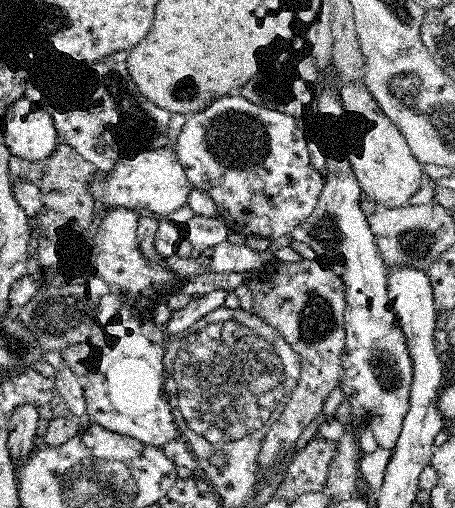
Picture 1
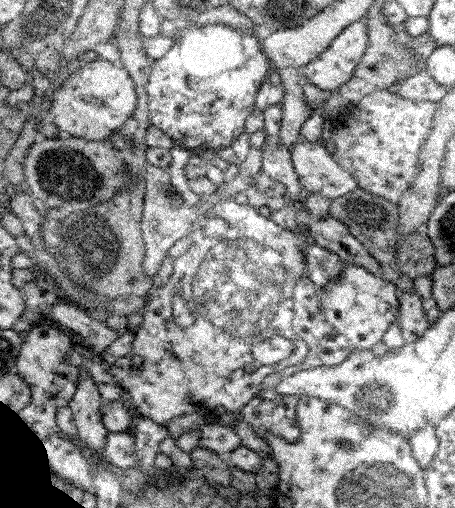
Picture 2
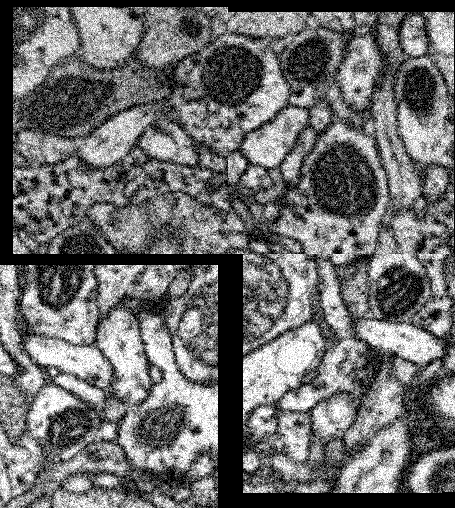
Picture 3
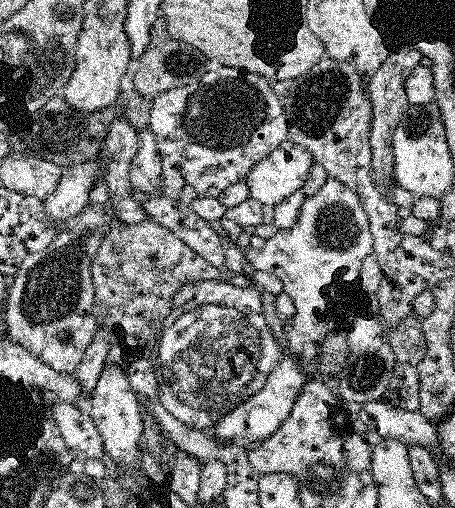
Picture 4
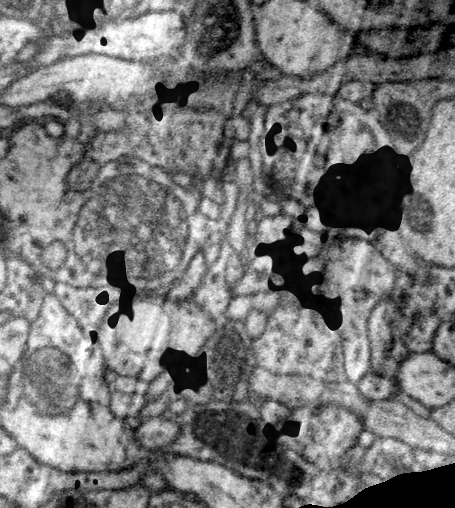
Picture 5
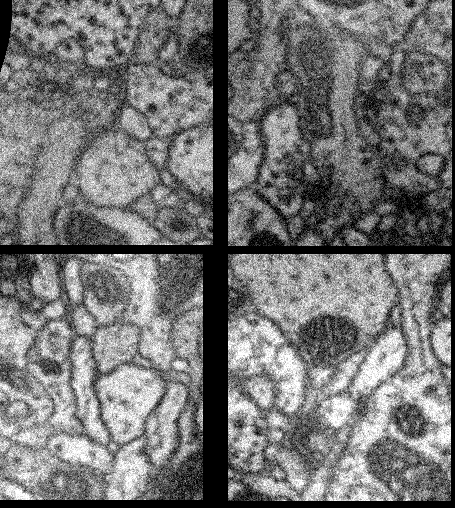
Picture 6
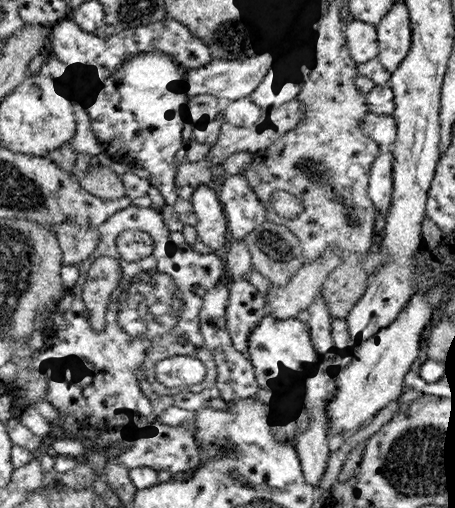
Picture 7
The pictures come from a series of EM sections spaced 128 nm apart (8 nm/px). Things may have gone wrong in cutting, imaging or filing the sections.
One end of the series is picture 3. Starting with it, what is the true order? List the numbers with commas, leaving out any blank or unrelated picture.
3, 4, 1, 5, 2, 7, 6

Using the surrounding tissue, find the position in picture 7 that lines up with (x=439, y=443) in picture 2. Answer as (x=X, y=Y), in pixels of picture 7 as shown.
(x=332, y=487)

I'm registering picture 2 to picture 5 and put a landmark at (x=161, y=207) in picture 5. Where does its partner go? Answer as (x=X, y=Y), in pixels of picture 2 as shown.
(x=227, y=257)

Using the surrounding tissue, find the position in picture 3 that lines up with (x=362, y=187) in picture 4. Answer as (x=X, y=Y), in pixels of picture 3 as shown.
(x=366, y=142)

